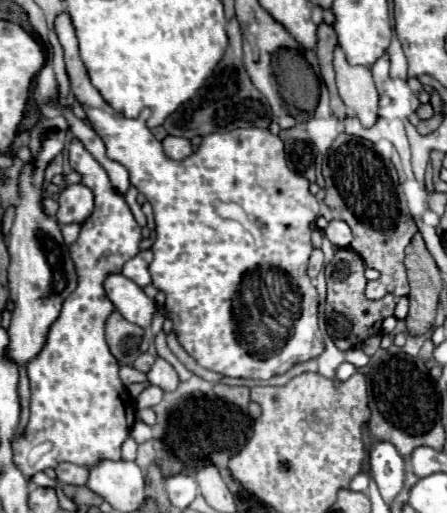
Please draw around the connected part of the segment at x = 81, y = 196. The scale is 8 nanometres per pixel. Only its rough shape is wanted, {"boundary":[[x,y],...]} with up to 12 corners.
{"boundary":[[81,183],[61,191],[57,221],[83,223],[93,211],[93,193]]}

